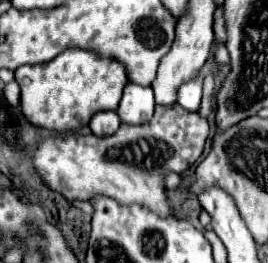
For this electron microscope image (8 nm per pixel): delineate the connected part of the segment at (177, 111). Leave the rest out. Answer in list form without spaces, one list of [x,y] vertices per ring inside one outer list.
[[[180,104],[168,108],[156,106],[156,112],[150,122],[140,126],[122,124],[120,130],[108,138],[96,138],[94,134],[66,134],[66,136],[46,138],[40,142],[40,148],[34,154],[34,166],[44,178],[44,182],[48,182],[52,190],[64,194],[64,198],[68,198],[70,202],[72,200],[88,202],[94,196],[108,196],[120,202],[122,206],[140,204],[158,214],[160,218],[168,218],[170,214],[174,214],[174,208],[168,202],[164,178],[168,172],[182,174],[184,170],[188,170],[200,158],[206,138],[208,138],[208,122],[200,114],[188,112]]]

